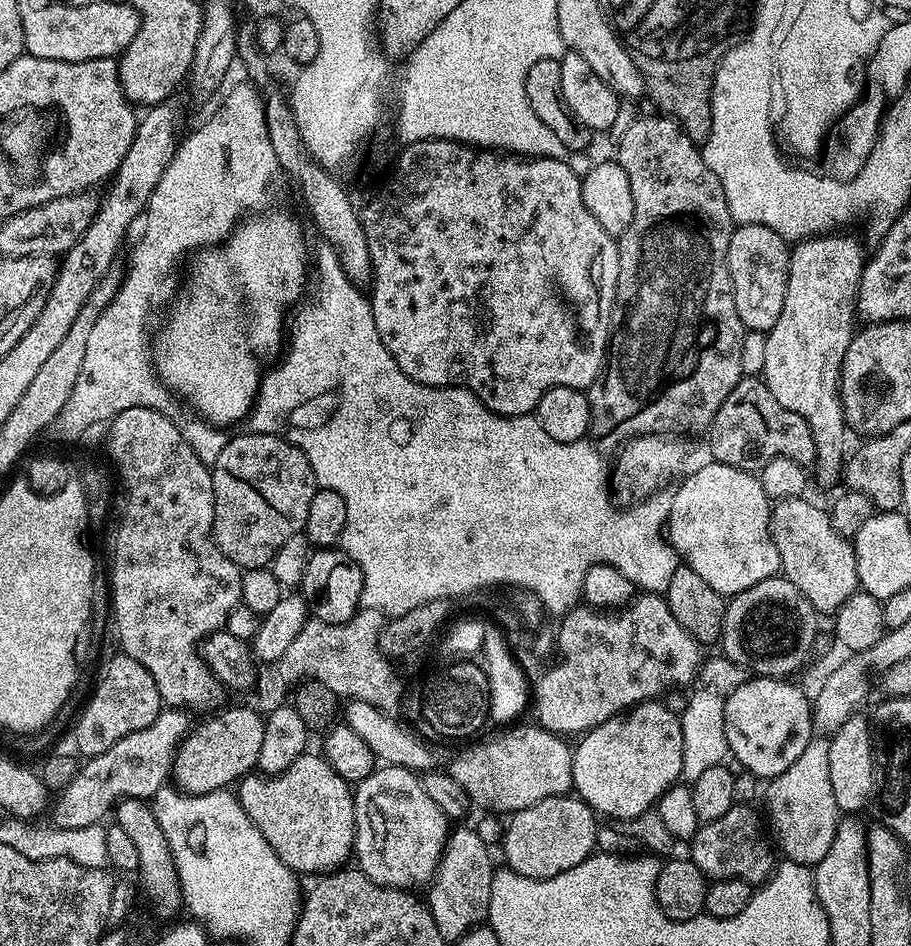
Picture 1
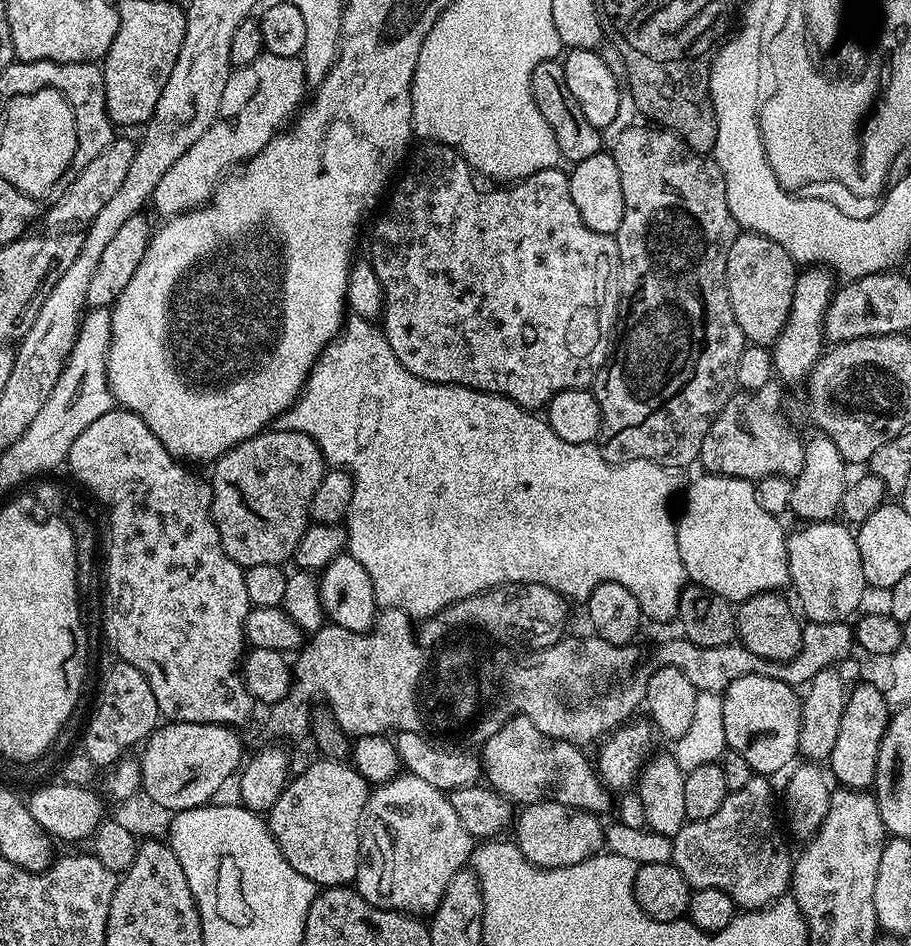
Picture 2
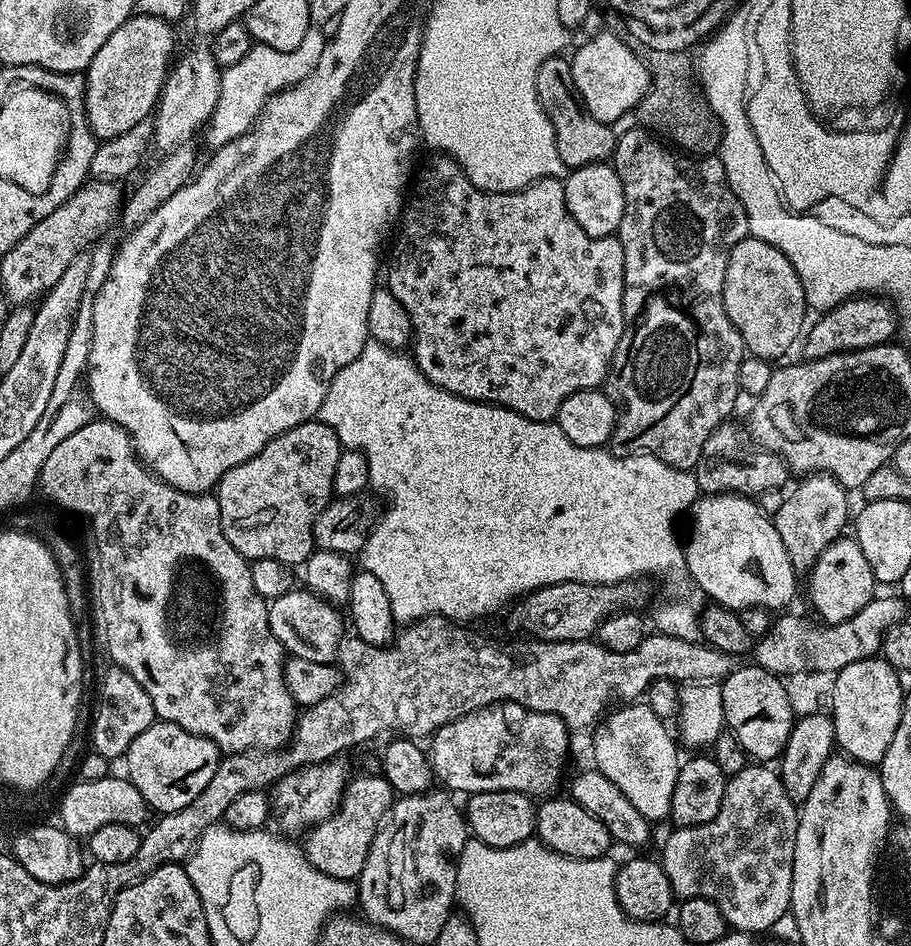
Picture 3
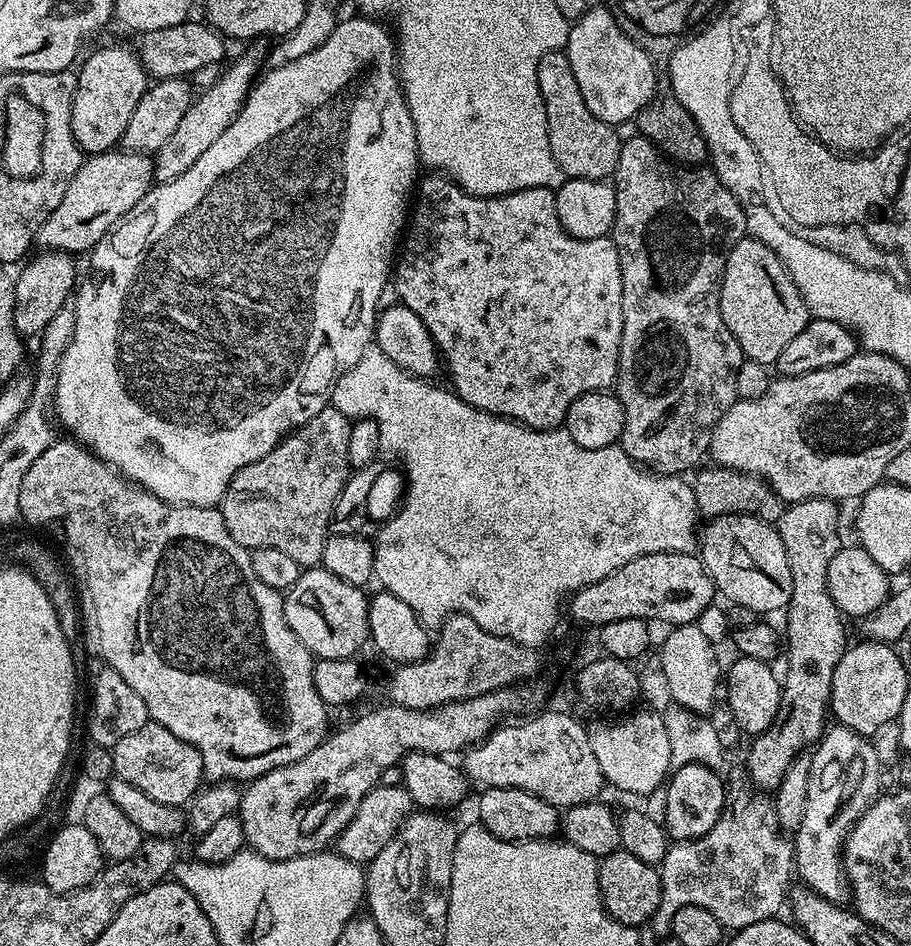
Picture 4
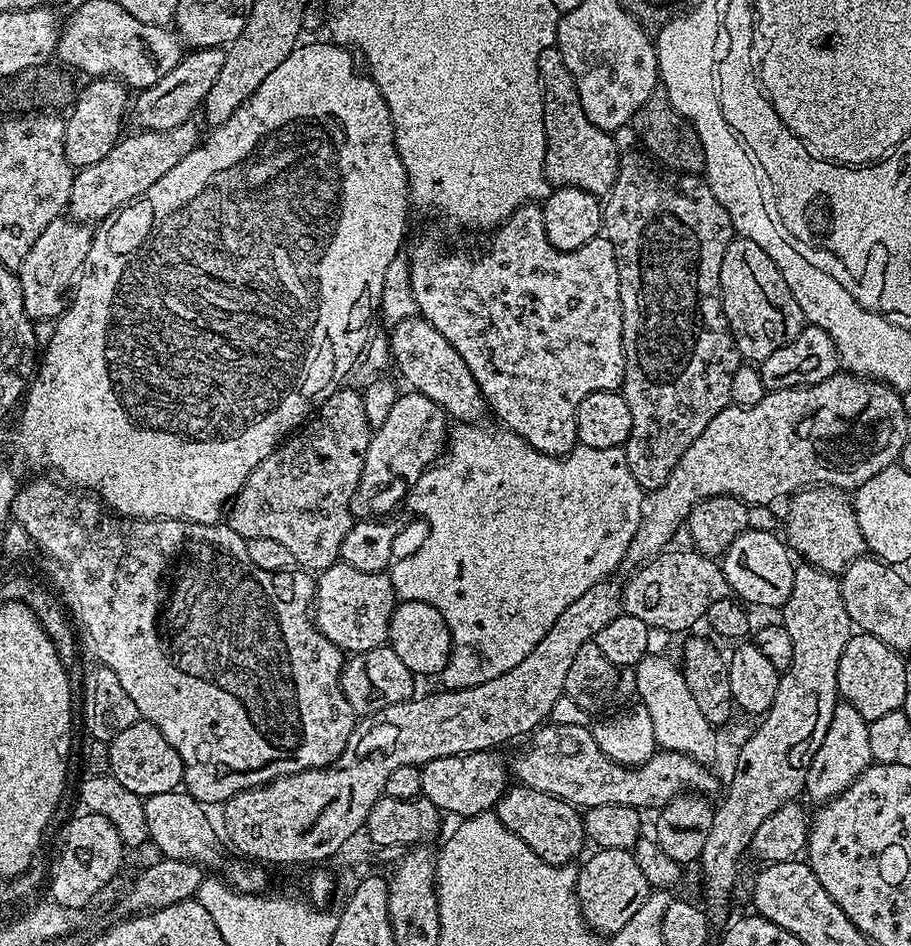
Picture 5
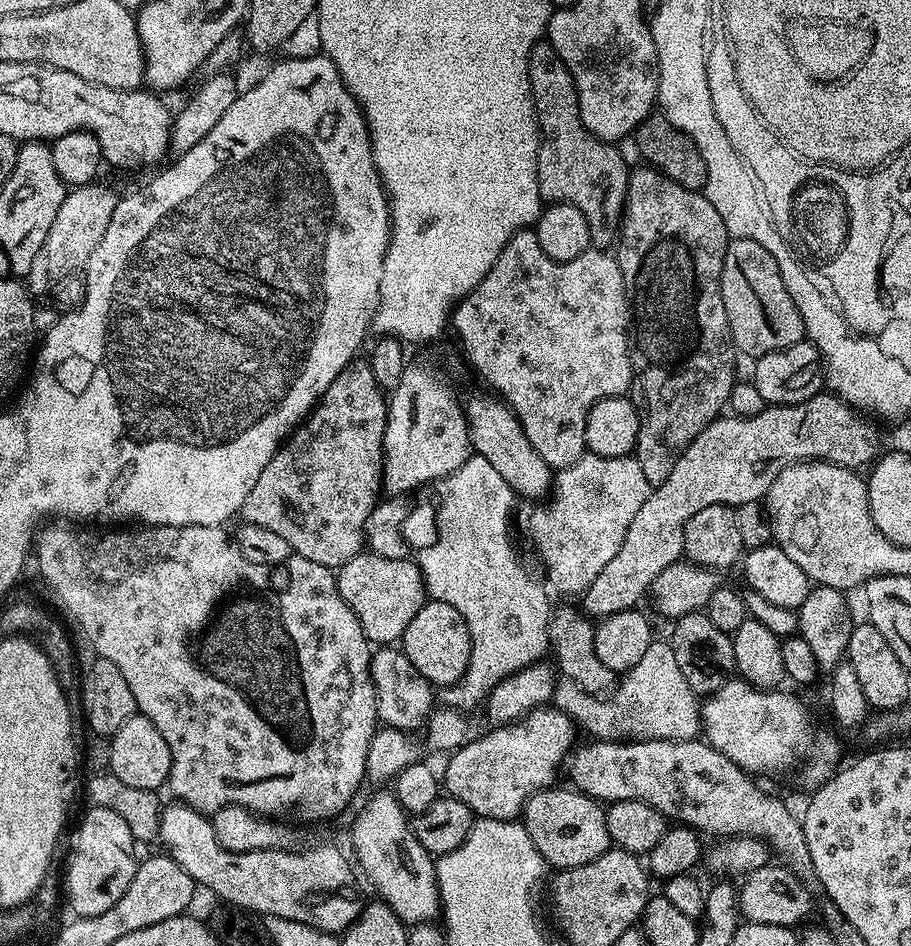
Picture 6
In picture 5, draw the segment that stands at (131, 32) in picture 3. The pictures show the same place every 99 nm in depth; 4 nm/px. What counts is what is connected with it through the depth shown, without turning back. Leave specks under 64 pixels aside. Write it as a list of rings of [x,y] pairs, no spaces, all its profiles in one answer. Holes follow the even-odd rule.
[[[92,78],[88,85],[80,92],[72,113],[64,120],[64,149],[66,150],[66,162],[70,162],[73,170],[79,170],[86,166],[94,166],[94,162],[106,158],[110,150],[122,139],[120,123],[124,120],[124,107],[129,107],[129,89],[119,80],[111,78]]]

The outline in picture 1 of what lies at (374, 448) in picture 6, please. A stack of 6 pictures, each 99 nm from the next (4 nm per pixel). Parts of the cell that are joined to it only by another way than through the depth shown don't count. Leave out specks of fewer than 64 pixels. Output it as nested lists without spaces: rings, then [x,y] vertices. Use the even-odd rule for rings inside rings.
[[[245,431],[245,436],[232,436],[228,444],[211,464],[214,482],[214,522],[212,536],[216,545],[240,569],[269,567],[278,550],[294,534],[303,532],[306,513],[318,490],[314,470],[301,448],[295,448],[281,436],[267,436],[261,432]]]

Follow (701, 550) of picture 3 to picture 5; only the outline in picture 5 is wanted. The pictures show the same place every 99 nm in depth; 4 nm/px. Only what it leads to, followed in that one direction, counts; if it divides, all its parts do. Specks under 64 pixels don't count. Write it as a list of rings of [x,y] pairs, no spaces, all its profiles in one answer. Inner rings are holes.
[[[747,531],[734,538],[722,557],[724,577],[729,589],[745,605],[761,604],[779,609],[790,598],[794,586],[794,556],[787,543],[776,532]]]

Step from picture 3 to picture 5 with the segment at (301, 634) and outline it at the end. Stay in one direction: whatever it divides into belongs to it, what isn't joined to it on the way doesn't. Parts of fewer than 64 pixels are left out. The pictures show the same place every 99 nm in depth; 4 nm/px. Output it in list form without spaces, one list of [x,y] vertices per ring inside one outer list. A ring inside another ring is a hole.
[[[337,562],[319,573],[315,581],[314,623],[322,635],[330,638],[330,642],[337,644],[345,653],[363,654],[387,641],[388,623],[398,603],[387,571],[367,572]]]

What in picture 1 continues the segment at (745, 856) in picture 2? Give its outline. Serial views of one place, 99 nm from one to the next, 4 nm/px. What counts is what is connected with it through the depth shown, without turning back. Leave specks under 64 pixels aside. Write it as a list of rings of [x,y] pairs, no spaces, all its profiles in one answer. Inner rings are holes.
[[[735,803],[730,810],[726,810],[726,814],[722,814],[722,818],[714,818],[699,825],[696,833],[690,839],[690,859],[696,863],[698,870],[704,872],[705,877],[712,880],[745,880],[747,884],[759,886],[771,876],[773,868],[778,863],[778,856],[774,851],[773,841],[768,836],[769,841],[764,837],[766,824],[761,813],[759,816],[754,809],[755,807],[746,804]]]

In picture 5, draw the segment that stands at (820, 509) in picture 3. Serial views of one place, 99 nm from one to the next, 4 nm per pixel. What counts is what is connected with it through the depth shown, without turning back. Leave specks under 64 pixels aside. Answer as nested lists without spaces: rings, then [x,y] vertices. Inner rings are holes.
[[[803,562],[794,567],[794,586],[790,590],[790,598],[782,606],[782,623],[786,634],[790,634],[790,642],[794,642],[794,662],[781,675],[778,690],[774,694],[774,702],[763,713],[756,733],[745,742],[736,756],[736,769],[732,772],[732,781],[728,784],[728,793],[721,804],[715,805],[712,813],[710,834],[706,834],[706,846],[702,846],[702,854],[698,861],[698,869],[704,874],[704,900],[706,911],[713,925],[725,923],[724,907],[736,888],[736,875],[740,872],[739,856],[749,851],[754,830],[774,814],[784,804],[791,804],[796,796],[805,791],[804,783],[810,770],[810,762],[822,746],[822,738],[826,738],[826,730],[830,730],[830,718],[834,718],[834,710],[838,703],[838,662],[842,658],[842,650],[846,650],[846,642],[854,634],[854,625],[844,595],[840,589],[840,581],[833,573],[815,568],[813,564]]]

